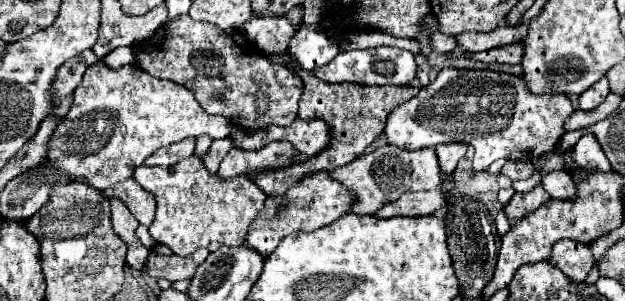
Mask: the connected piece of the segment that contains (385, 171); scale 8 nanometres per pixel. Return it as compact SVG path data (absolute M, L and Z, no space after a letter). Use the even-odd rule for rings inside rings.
M383 145L345 167L329 171L329 175L333 175L333 179L337 179L341 185L351 187L355 199L349 211L357 215L375 215L383 205L393 203L407 191L429 191L441 185L441 171L437 165L435 149L401 151L393 145Z

